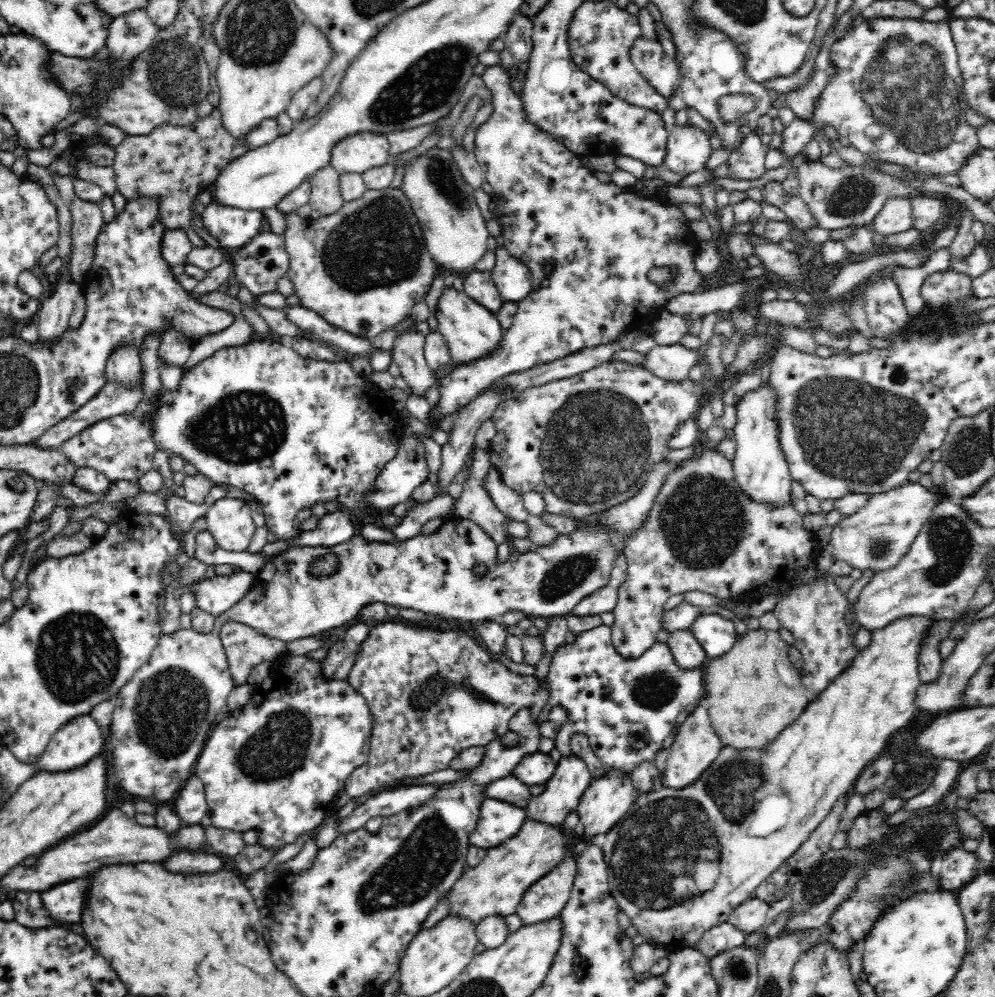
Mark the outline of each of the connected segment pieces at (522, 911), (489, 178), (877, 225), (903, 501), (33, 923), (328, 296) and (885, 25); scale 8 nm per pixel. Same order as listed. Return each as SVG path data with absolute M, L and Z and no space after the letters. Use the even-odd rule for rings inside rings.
M576 811L571 812L567 819L563 822L562 833L564 833L564 860L560 860L548 874L541 876L530 888L524 893L521 898L517 916L522 920L523 925L532 925L543 922L544 920L551 920L556 916L560 916L569 901L573 882L577 871L577 856L576 838L580 821L578 821L578 814Z
M485 66L484 72L481 74L481 78L486 87L492 92L493 112L489 116L489 119L482 123L475 135L475 147L474 152L480 166L482 167L485 180L490 183L493 188L493 194L491 200L495 206L494 212L496 212L496 220L502 227L501 236L504 239L504 247L514 258L518 259L520 263L528 267L530 274L532 275L532 292L526 297L517 302L517 313L514 315L513 323L504 330L503 342L489 357L472 361L471 363L453 367L448 373L441 376L438 384L439 391L441 392L441 399L439 405L432 409L433 418L441 421L445 417L458 413L471 400L474 400L480 392L484 390L486 384L494 382L496 378L504 376L504 374L512 374L512 372L520 372L520 370L528 370L534 366L540 364L546 364L561 358L566 358L568 355L574 355L576 351L580 352L585 348L599 347L600 345L616 344L618 336L622 332L630 332L630 330L641 330L648 327L656 321L658 314L666 308L667 304L679 294L686 292L697 292L700 287L713 283L714 281L720 282L734 282L744 281L752 282L756 278L764 278L770 270L768 270L762 263L758 266L751 266L746 270L736 270L735 272L723 272L717 271L715 274L702 274L696 270L696 264L694 264L694 257L696 254L696 246L694 244L694 238L690 234L690 224L688 219L684 217L682 210L678 206L672 206L672 204L666 204L664 200L652 200L652 198L630 198L630 187L622 187L610 183L602 183L596 176L590 176L590 171L586 170L580 162L580 156L572 151L568 150L562 143L552 139L548 133L540 131L534 123L526 121L526 115L524 115L524 109L522 109L522 100L520 94L514 92L511 88L511 81L508 73L502 66ZM660 267L672 267L674 268L674 279L672 283L661 287L656 283L653 283L648 279L648 270L650 268Z
M893 198L886 201L883 209L873 220L874 228L880 235L890 236L912 228L912 205L909 198Z
M906 483L895 490L870 495L870 501L850 516L842 516L832 527L828 548L833 560L842 560L851 568L884 571L894 568L912 540L929 519L932 510L944 496L939 491L929 492L920 483Z
M20 890L15 891L13 897L10 898L16 912L16 921L19 924L26 925L27 928L66 928L70 930L70 926L74 923L57 924L50 913L46 911L42 902L41 891Z
M390 186L378 190L368 189L360 198L350 200L350 202L344 201L342 208L330 216L302 217L296 210L283 213L286 219L286 230L282 236L289 254L289 271L287 272L287 276L293 282L294 293L300 297L301 306L313 310L323 320L332 324L332 326L347 330L350 334L371 339L380 334L380 332L384 332L384 330L390 330L400 320L406 318L414 304L423 300L435 279L436 268L434 261L432 261L432 257L430 257L430 253L428 252L419 220L416 218L415 212L411 207L411 202L402 188L392 188Z
M870 16L858 22L848 34L830 46L828 59L832 66L828 83L815 102L814 120L808 122L799 116L782 131L781 150L785 154L798 154L816 138L818 130L834 127L846 136L851 146L868 158L905 164L913 170L940 172L942 176L954 174L962 166L961 155L972 152L979 144L977 128L961 119L961 113L970 107L966 100L961 77L959 56L953 41L950 21L925 22L912 17Z

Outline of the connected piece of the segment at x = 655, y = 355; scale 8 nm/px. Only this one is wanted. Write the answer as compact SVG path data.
M681 343L672 346L656 345L650 352L644 354L642 366L648 369L652 374L663 378L664 380L684 380L688 376L690 369L697 364L697 357L700 350L688 349Z

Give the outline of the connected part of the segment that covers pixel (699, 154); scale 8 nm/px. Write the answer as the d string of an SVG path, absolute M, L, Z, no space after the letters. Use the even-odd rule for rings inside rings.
M678 125L669 132L665 164L681 176L692 174L706 167L712 153L710 137L700 126Z

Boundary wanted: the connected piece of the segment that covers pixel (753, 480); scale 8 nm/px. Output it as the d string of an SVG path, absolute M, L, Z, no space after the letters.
M766 385L748 391L736 404L737 423L733 432L736 441L736 456L733 461L733 472L742 493L761 506L792 506L792 476L787 461L780 449L779 432L777 432L774 410L776 395Z

